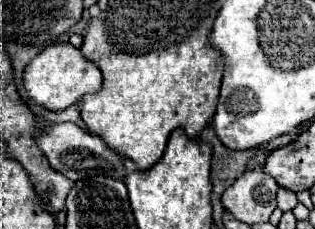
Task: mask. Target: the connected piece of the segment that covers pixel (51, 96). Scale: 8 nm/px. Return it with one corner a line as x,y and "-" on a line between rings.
55,43
45,47
23,71
23,85
31,101
49,111
63,111
77,103
87,93
97,93
101,89
101,71
81,57
81,51
69,43

